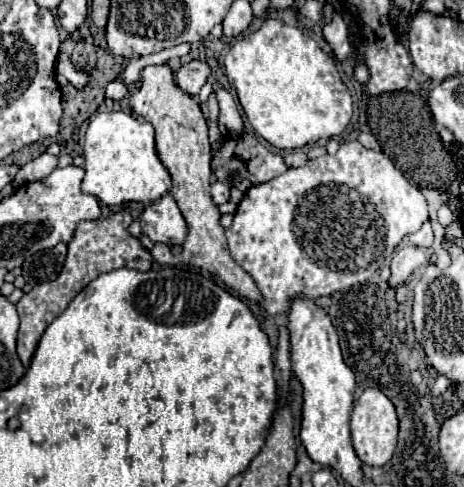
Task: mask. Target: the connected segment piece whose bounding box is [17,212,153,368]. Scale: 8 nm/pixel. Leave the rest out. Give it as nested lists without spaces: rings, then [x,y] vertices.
[[[117,212],[109,218],[81,222],[75,230],[73,240],[69,242],[67,260],[65,260],[65,266],[63,266],[59,278],[55,282],[45,282],[45,284],[35,286],[29,294],[25,294],[17,302],[17,312],[19,312],[19,318],[21,318],[21,328],[19,328],[19,338],[17,338],[17,354],[19,354],[25,368],[29,368],[31,358],[35,354],[35,348],[37,348],[45,328],[99,274],[111,272],[111,270],[117,270],[117,268],[123,268],[123,266],[133,268],[133,270],[141,270],[141,272],[151,270],[153,258],[151,258],[149,250],[145,250],[143,244],[127,232],[127,226],[131,222],[133,222],[133,218],[131,218],[129,212]]]

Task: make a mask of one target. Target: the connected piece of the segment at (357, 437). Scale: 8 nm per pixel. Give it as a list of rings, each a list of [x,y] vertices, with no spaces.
[[[367,388],[355,402],[351,414],[351,442],[357,452],[357,458],[369,466],[387,464],[395,452],[397,432],[399,432],[399,420],[393,402],[379,388]]]

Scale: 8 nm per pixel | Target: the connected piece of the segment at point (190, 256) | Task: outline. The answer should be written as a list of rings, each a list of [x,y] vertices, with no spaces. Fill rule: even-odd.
[[[159,64],[159,66],[145,66],[141,70],[141,88],[129,98],[129,106],[135,114],[143,116],[155,128],[157,156],[171,174],[171,180],[173,180],[171,196],[179,204],[179,210],[189,228],[179,260],[199,266],[203,270],[209,270],[213,276],[221,278],[227,284],[227,288],[235,290],[239,296],[245,296],[253,302],[261,302],[261,294],[255,280],[229,254],[225,230],[219,224],[221,214],[211,200],[211,192],[209,192],[211,174],[213,174],[211,146],[207,138],[207,120],[201,112],[199,102],[175,84],[175,76],[169,64]]]

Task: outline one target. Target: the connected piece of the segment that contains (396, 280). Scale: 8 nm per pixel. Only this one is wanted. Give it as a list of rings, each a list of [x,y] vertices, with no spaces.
[[[403,244],[395,250],[393,258],[391,258],[391,278],[389,278],[389,286],[397,288],[401,286],[423,262],[425,262],[425,252],[417,246],[411,244]]]

